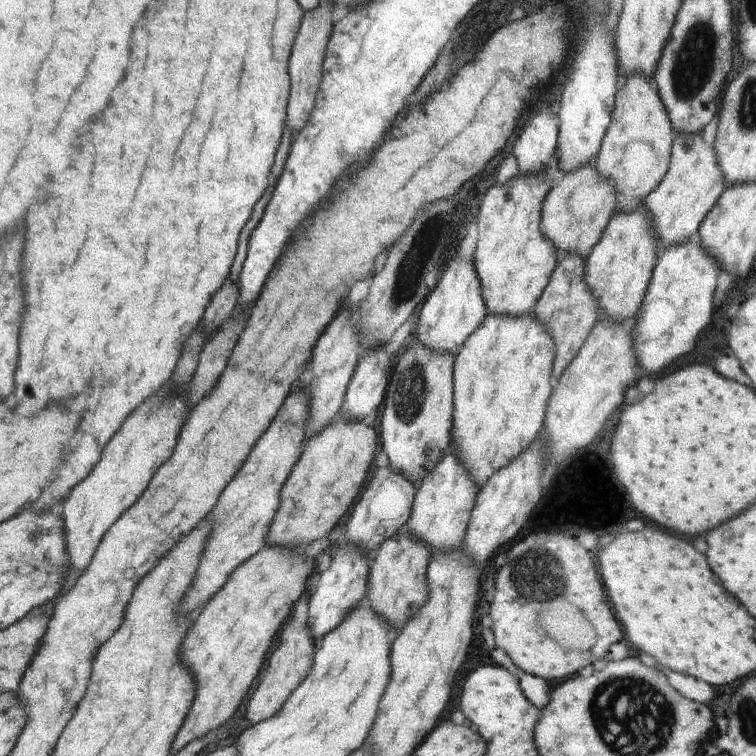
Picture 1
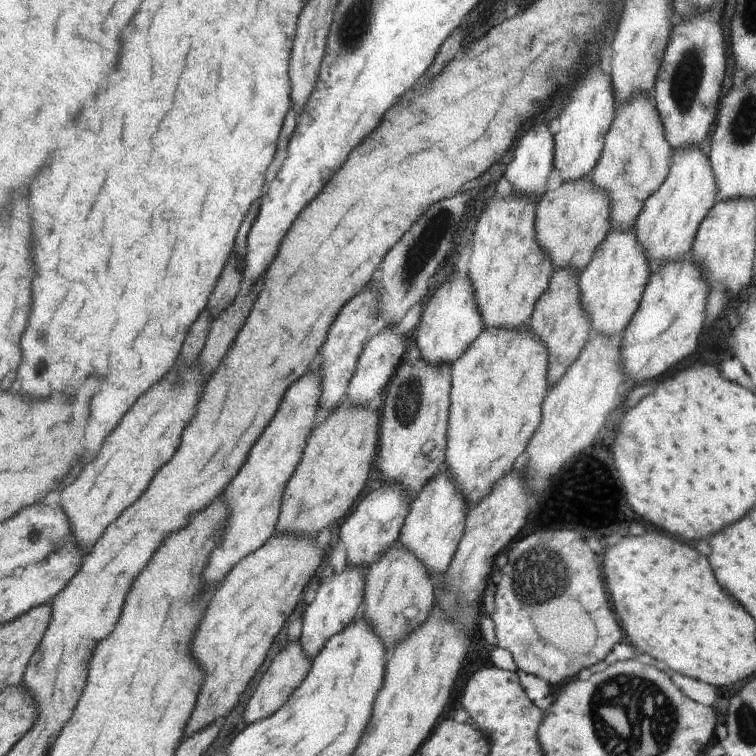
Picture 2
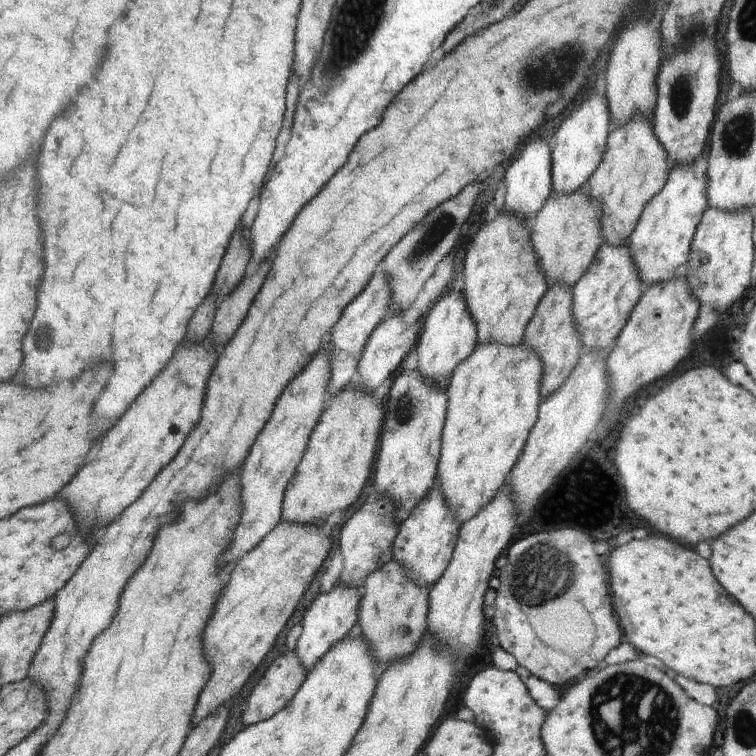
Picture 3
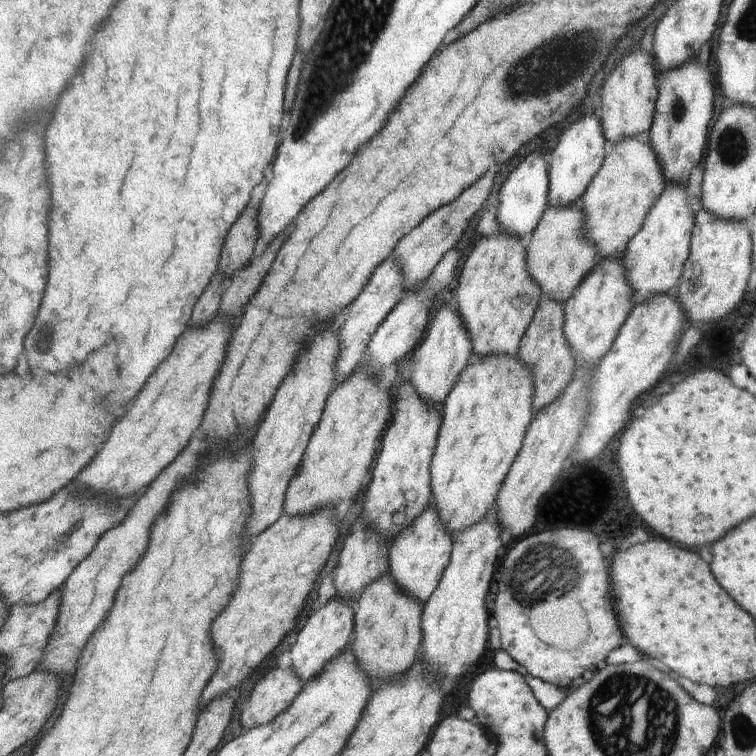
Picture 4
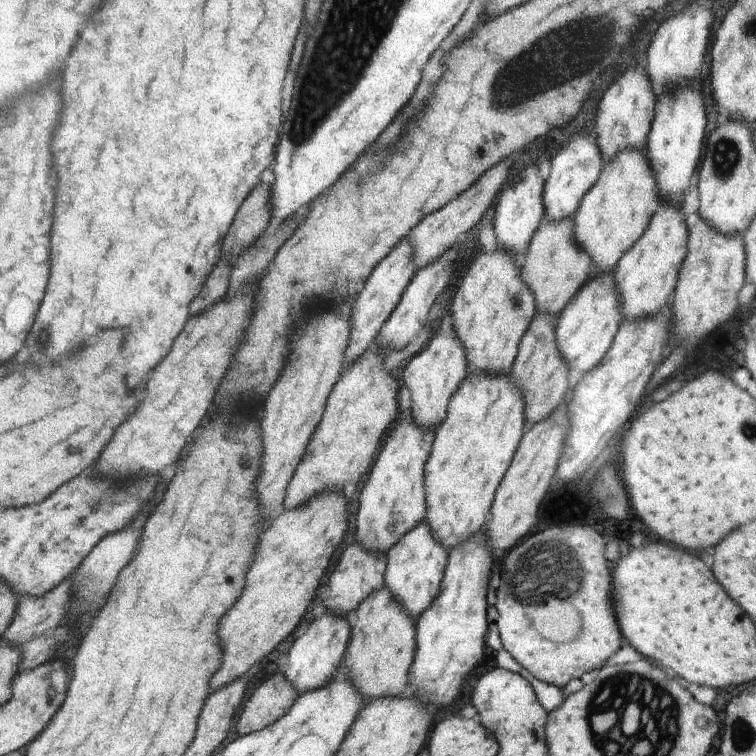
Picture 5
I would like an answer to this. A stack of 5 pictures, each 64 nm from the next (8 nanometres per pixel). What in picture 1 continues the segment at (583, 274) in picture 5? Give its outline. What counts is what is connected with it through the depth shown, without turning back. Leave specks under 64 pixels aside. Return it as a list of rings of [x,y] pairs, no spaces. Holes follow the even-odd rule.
[[[594,163],[586,164],[574,172],[566,172],[562,181],[550,189],[542,204],[540,230],[556,246],[559,258],[564,254],[578,254],[580,258],[587,259],[602,238],[616,208],[614,182],[600,176]]]

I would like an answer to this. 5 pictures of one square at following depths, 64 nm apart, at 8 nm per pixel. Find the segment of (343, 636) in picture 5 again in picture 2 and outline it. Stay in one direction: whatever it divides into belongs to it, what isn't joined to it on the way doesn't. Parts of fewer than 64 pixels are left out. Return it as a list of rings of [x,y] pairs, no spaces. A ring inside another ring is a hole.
[[[346,566],[340,573],[330,572],[330,576],[324,576],[320,583],[318,591],[315,592],[314,601],[307,602],[303,608],[303,624],[300,644],[304,648],[306,658],[311,662],[318,656],[318,652],[324,648],[324,644],[328,642],[328,638],[338,632],[342,632],[348,624],[352,624],[352,620],[357,620],[363,609],[364,592],[366,584],[364,584],[364,574],[366,570],[364,566]]]

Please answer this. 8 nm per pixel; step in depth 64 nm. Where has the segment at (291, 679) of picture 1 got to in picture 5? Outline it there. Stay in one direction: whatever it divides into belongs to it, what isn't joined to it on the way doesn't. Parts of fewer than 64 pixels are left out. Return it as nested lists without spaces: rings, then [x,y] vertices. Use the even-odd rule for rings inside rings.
[[[282,673],[259,684],[238,718],[235,726],[238,736],[258,732],[275,723],[290,710],[297,697],[297,690]]]

